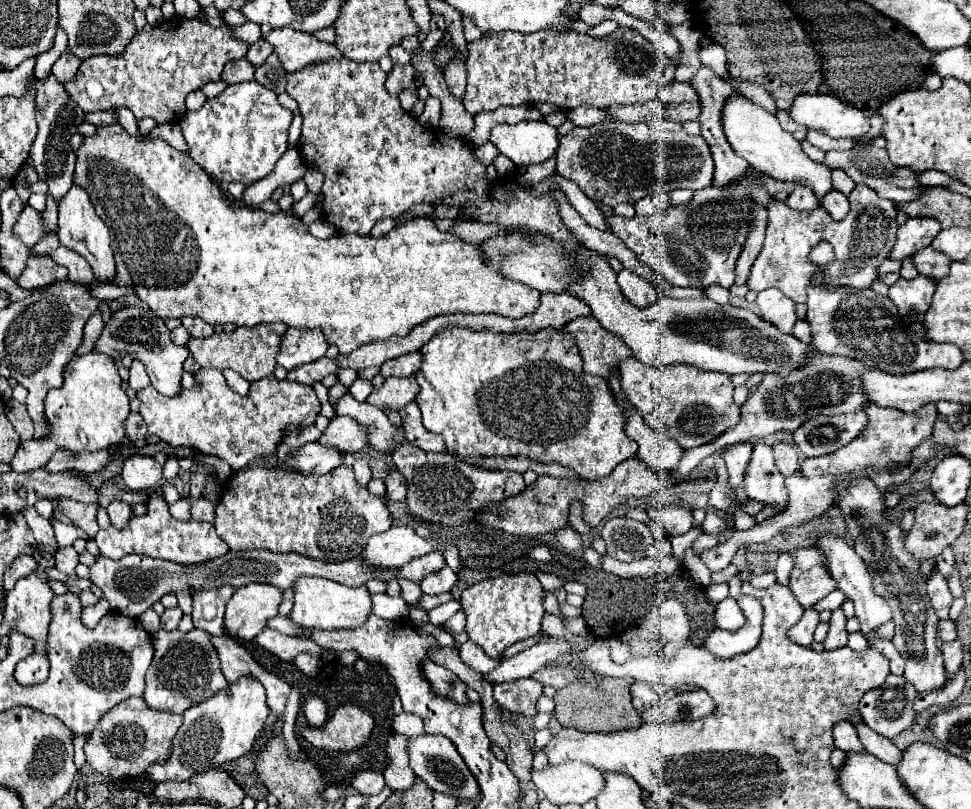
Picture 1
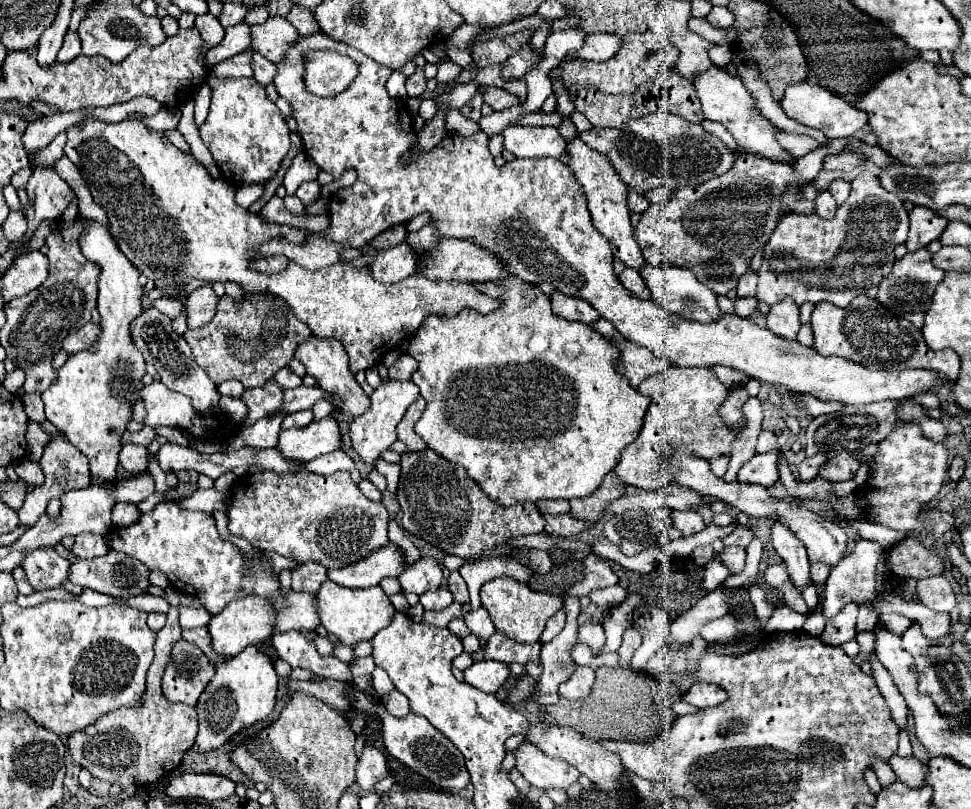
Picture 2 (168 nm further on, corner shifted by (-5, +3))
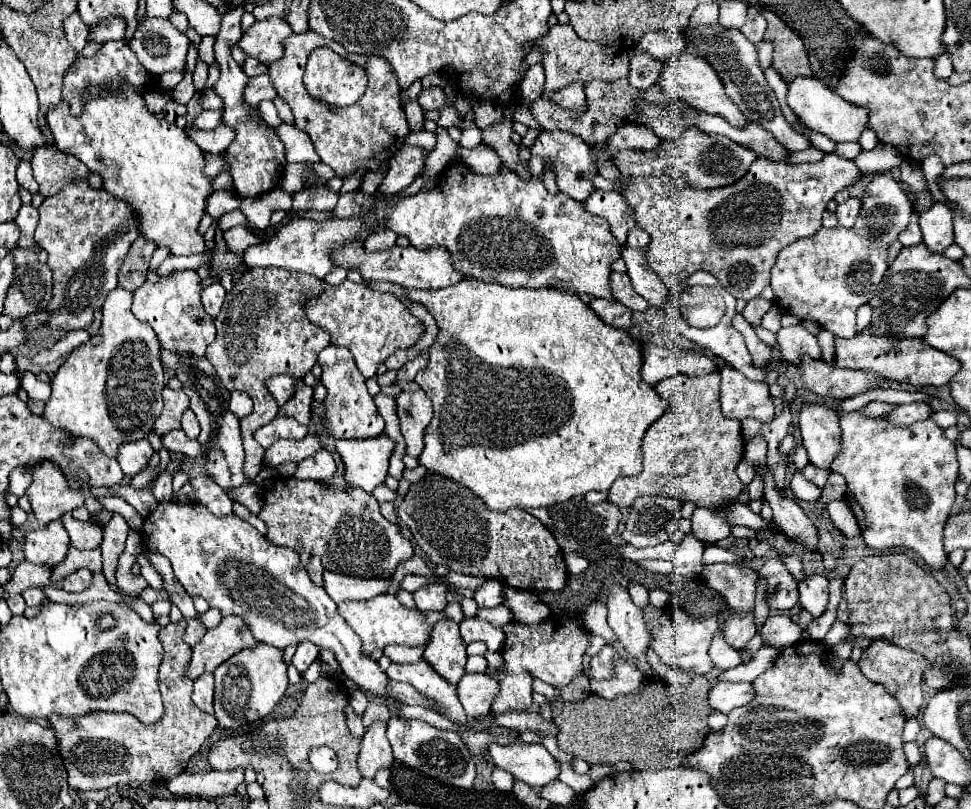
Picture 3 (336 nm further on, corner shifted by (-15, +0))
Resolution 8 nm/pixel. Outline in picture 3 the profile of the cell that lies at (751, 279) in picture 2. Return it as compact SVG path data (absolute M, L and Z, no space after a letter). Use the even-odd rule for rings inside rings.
M757 296L755 300L749 300L749 302L747 302L747 306L745 306L745 310L743 310L741 314L745 316L745 320L747 320L749 324L757 326L757 324L761 322L761 316L763 316L769 308L771 308L771 302L765 300L765 298L761 298L761 296Z

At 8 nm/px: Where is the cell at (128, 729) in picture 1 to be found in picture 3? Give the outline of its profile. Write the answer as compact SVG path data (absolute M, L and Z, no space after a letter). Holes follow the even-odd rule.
M185 620L167 624L159 632L159 640L163 644L163 662L159 668L159 688L165 704L165 714L155 724L139 724L135 716L131 714L115 714L115 712L91 712L77 718L63 718L53 714L49 720L53 724L53 730L59 738L59 752L65 760L65 768L69 772L69 786L75 790L101 790L109 786L117 786L121 782L167 782L173 776L179 776L187 762L199 752L203 742L213 734L217 728L217 720L213 714L201 712L191 702L193 692L193 680L187 678L187 664L191 662L191 646L183 640L183 628L187 628Z

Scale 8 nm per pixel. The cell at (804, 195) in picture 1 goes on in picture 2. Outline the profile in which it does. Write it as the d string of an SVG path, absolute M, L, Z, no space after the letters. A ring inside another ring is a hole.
M819 191L817 199L815 199L815 209L817 209L817 215L819 215L819 217L831 219L831 217L837 213L837 203L835 203L835 199L831 197L829 191Z

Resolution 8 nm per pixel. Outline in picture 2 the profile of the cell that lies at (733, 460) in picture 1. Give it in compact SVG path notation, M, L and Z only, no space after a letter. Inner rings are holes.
M765 453L765 455L755 455L749 459L737 475L737 481L741 483L755 483L763 487L773 487L779 481L779 471L777 471L777 453Z

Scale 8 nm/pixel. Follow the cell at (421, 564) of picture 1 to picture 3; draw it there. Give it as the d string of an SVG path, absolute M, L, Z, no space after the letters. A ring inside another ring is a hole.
M431 582L423 588L419 588L415 594L415 604L419 606L419 610L443 610L447 606L447 586L441 582Z

